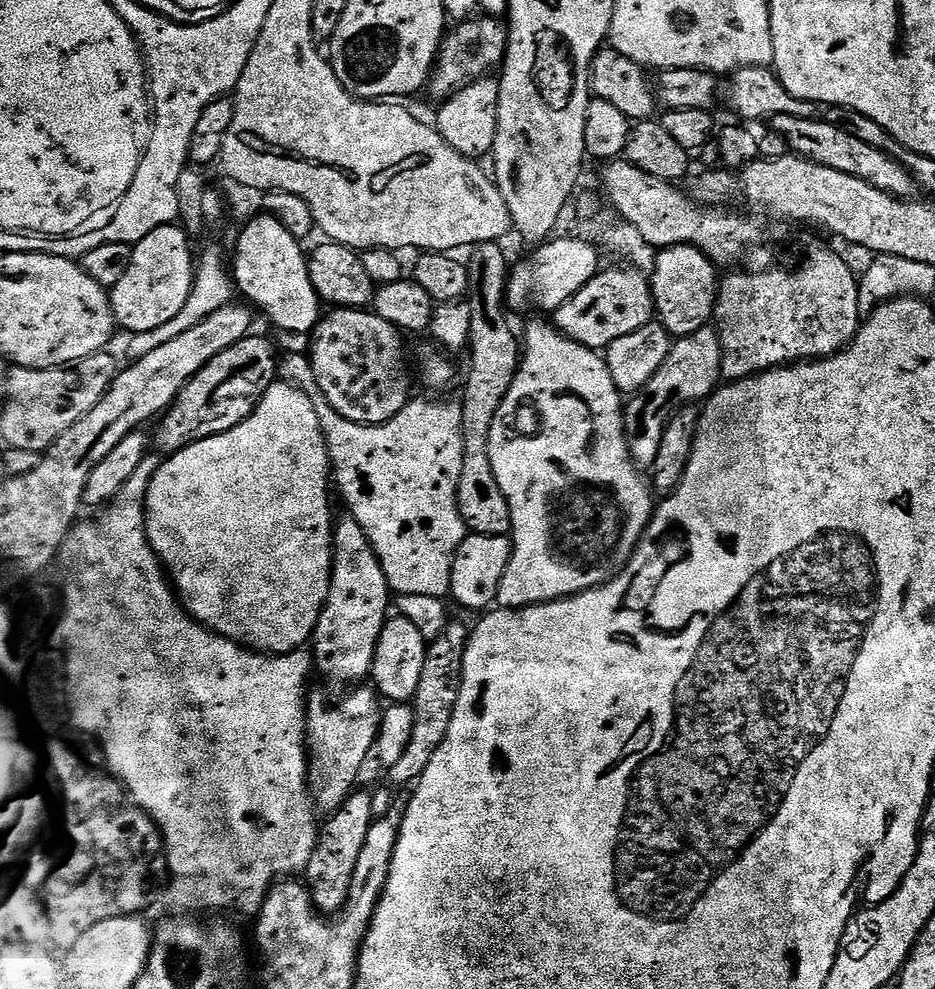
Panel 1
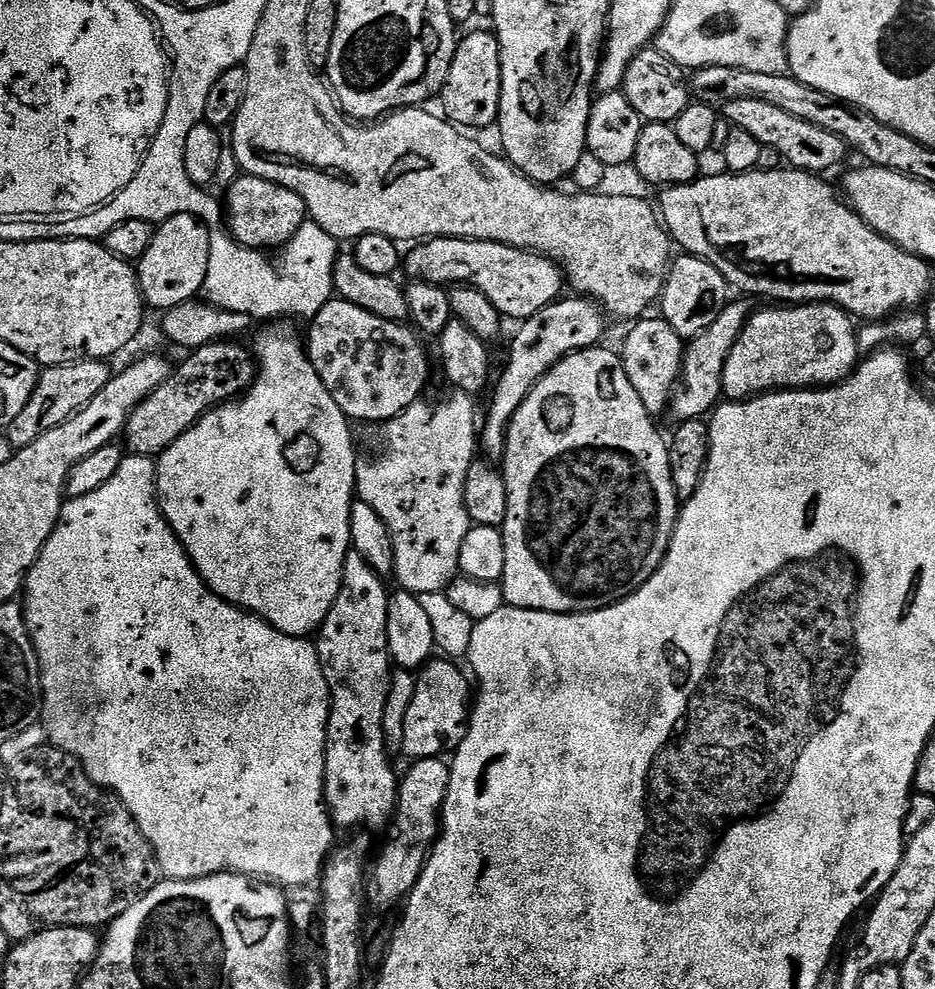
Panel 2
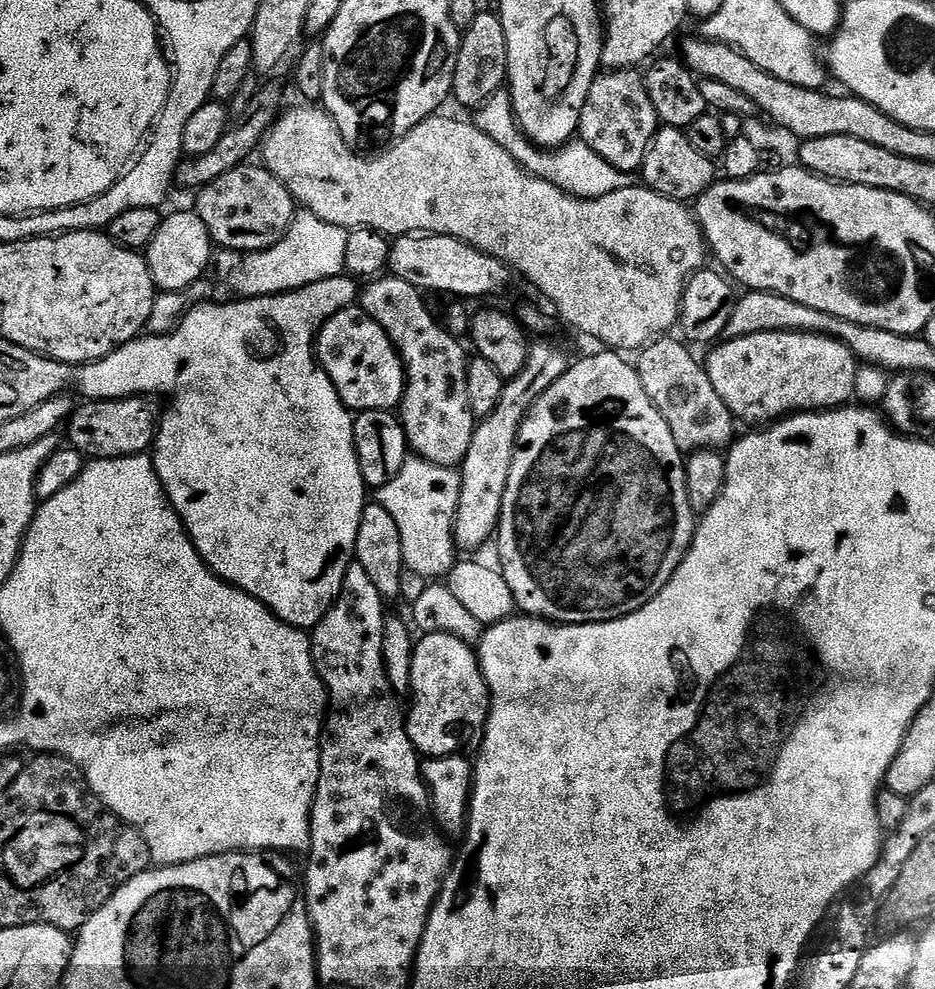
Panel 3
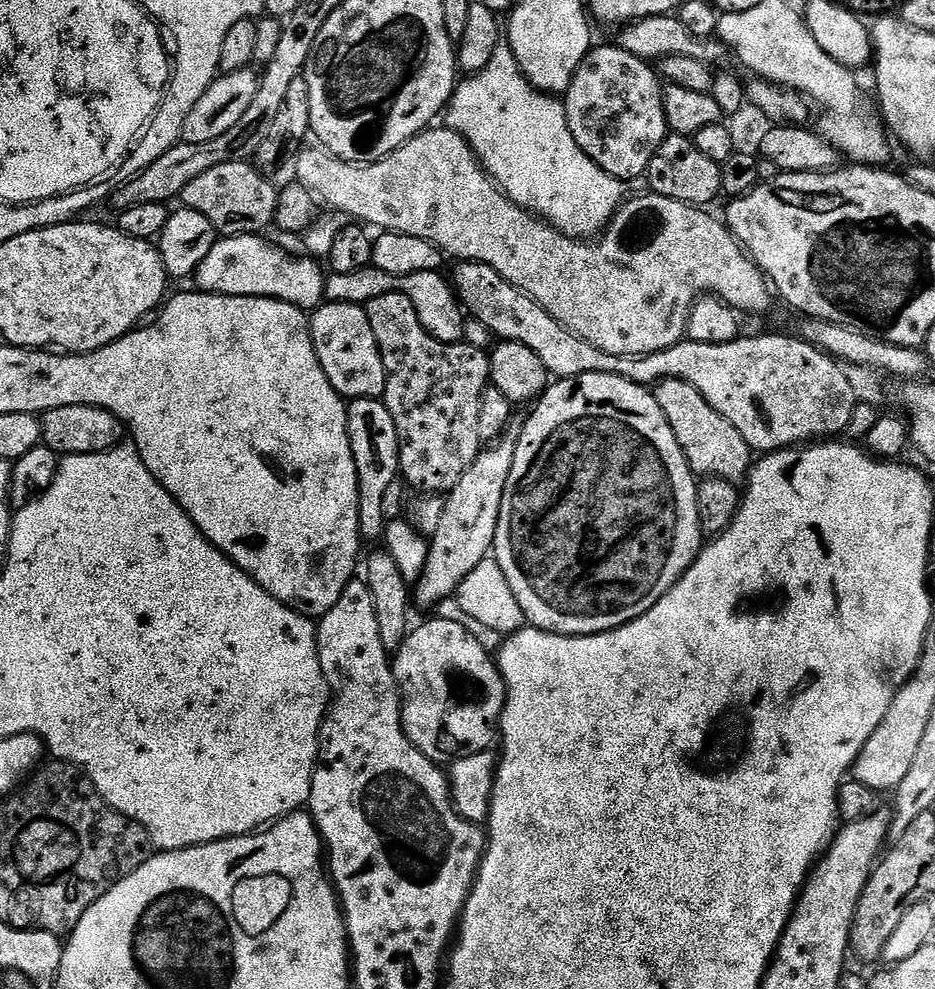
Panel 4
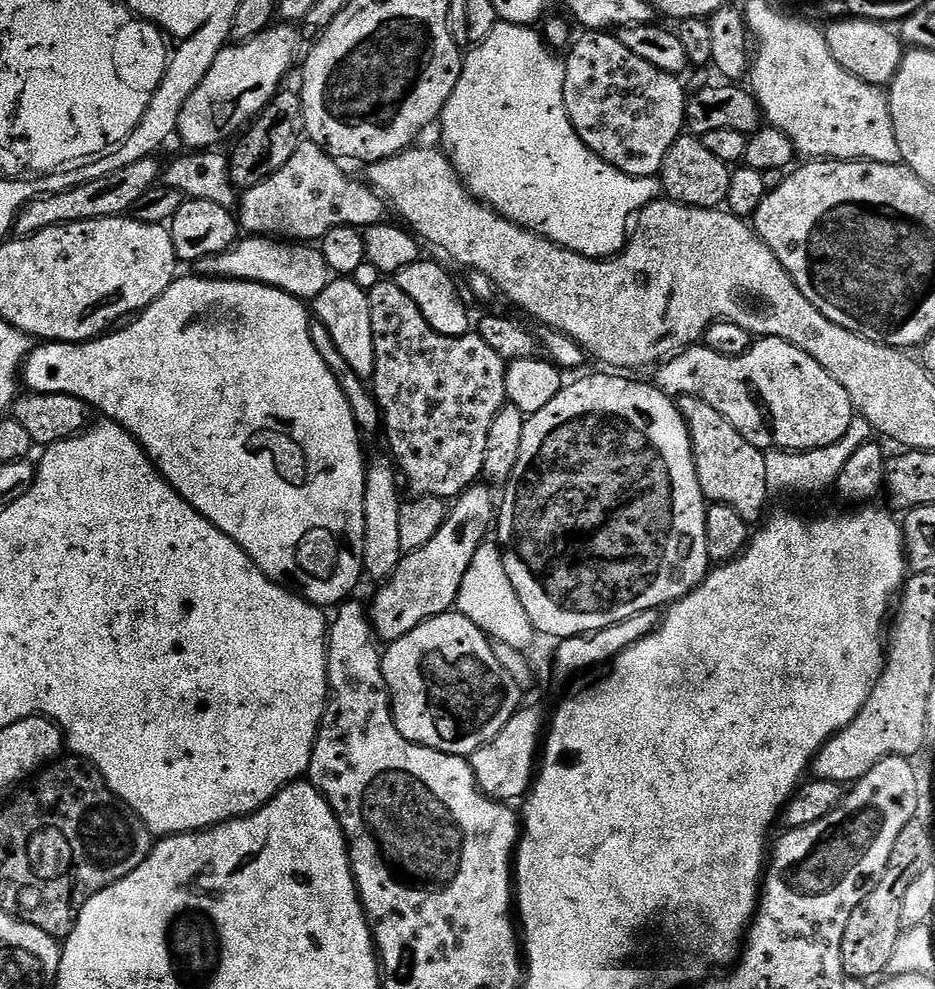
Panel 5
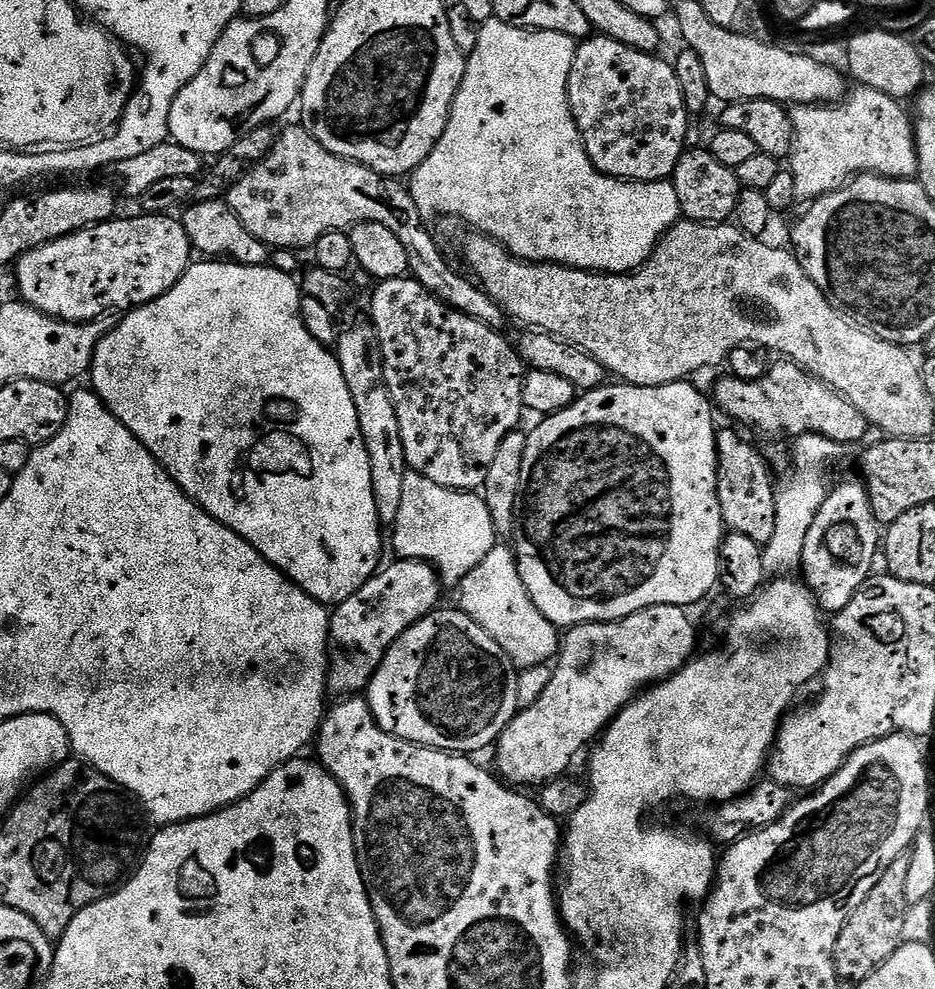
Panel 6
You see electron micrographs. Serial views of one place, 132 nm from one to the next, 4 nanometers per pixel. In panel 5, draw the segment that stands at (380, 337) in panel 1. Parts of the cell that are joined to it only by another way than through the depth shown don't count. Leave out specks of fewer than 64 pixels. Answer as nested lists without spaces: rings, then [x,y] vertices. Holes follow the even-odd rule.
[[[332,278],[329,279],[325,289],[314,299],[314,305],[316,305],[315,319],[316,316],[320,319],[320,324],[328,331],[328,336],[332,339],[337,354],[348,363],[347,367],[361,378],[371,377],[374,370],[374,330],[370,326],[370,302],[367,291],[356,285],[352,278]]]

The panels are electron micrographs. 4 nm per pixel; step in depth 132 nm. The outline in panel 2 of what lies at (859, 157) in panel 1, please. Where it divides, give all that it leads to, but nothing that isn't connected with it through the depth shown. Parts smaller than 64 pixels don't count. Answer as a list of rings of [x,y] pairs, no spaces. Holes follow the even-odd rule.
[[[738,98],[736,102],[726,102],[722,105],[722,116],[731,127],[746,130],[746,134],[758,138],[763,147],[778,150],[781,161],[797,172],[828,174],[824,172],[838,167],[844,155],[850,152],[838,134],[830,134],[830,130],[822,130],[822,126],[802,122],[802,118],[794,118],[794,114],[786,114],[767,102],[758,102],[758,98]]]

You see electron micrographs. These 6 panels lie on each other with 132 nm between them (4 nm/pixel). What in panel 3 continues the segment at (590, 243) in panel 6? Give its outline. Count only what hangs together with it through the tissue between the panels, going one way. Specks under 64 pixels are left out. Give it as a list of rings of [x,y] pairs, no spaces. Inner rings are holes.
[[[507,91],[496,92],[475,113],[475,116],[476,127],[490,134],[490,138],[494,138],[498,146],[505,148],[528,173],[558,186],[563,192],[568,192],[579,200],[602,198],[614,190],[633,187],[634,180],[629,173],[620,172],[614,166],[610,166],[606,158],[594,154],[594,150],[590,150],[590,146],[586,143],[569,142],[551,150],[537,148],[516,123],[516,116],[512,113],[512,99]]]

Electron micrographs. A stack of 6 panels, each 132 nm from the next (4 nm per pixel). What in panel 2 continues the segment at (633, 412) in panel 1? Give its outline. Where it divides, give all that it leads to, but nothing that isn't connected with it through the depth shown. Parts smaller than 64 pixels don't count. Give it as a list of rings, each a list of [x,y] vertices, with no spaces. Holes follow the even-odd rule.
[[[733,299],[724,307],[722,314],[714,318],[711,326],[706,326],[702,334],[687,341],[680,383],[672,393],[670,416],[673,416],[673,421],[699,420],[707,417],[717,407],[724,390],[724,359],[730,354],[734,342],[738,342],[742,330],[748,325],[749,316],[754,311],[753,305],[748,305],[749,301],[744,300]]]

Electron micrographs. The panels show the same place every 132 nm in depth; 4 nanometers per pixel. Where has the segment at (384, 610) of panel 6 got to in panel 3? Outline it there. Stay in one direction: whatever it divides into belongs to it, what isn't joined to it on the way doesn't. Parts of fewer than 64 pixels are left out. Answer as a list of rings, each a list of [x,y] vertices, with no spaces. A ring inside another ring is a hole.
[[[533,343],[528,349],[528,357],[526,358],[526,364],[522,366],[522,370],[516,377],[505,383],[502,396],[498,398],[498,404],[494,412],[477,423],[470,442],[470,450],[466,454],[464,463],[459,465],[458,468],[460,474],[460,497],[458,498],[458,510],[456,511],[455,547],[461,553],[476,554],[472,552],[478,551],[491,536],[493,539],[497,535],[500,511],[502,510],[502,498],[504,497],[506,482],[510,474],[510,462],[516,449],[518,430],[522,426],[522,422],[528,417],[528,411],[532,409],[532,404],[538,402],[538,398],[542,394],[546,394],[546,390],[550,390],[550,386],[554,386],[554,382],[558,382],[558,378],[562,378],[562,374],[566,374],[569,366],[570,359],[568,360],[567,354],[558,345]]]

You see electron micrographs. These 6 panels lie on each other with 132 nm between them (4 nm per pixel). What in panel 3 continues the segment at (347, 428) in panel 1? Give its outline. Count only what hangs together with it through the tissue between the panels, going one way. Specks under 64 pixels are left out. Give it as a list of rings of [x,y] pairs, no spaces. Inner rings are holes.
[[[412,454],[407,457],[397,477],[379,488],[378,496],[379,505],[398,526],[405,569],[428,578],[424,580],[438,580],[449,574],[458,556],[455,542],[460,497],[459,471],[426,462]]]

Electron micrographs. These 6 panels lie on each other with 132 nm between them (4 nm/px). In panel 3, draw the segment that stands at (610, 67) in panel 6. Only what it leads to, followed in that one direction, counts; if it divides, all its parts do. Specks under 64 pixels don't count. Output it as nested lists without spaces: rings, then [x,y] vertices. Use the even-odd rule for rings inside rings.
[[[604,70],[590,86],[590,94],[586,94],[586,106],[582,106],[578,136],[583,143],[590,146],[590,150],[594,150],[594,154],[606,158],[610,166],[614,166],[620,172],[636,174],[642,166],[642,158],[646,158],[646,150],[654,138],[657,127],[654,104],[646,94],[641,73],[636,70]]]

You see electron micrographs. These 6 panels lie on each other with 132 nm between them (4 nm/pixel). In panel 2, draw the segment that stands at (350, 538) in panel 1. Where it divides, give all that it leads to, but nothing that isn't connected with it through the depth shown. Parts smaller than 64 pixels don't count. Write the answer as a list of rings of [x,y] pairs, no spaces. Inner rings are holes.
[[[355,550],[349,551],[344,569],[342,570],[342,582],[338,590],[338,598],[334,598],[334,606],[330,614],[326,614],[323,626],[318,629],[318,635],[314,643],[316,653],[320,659],[320,665],[324,671],[324,677],[328,683],[328,689],[332,695],[332,713],[328,715],[328,737],[326,738],[326,762],[324,763],[324,802],[328,806],[328,815],[331,816],[333,825],[340,828],[356,828],[352,830],[368,830],[364,828],[380,828],[384,823],[393,819],[396,810],[396,798],[398,795],[398,772],[392,769],[390,755],[386,742],[383,740],[383,711],[386,708],[388,684],[390,677],[390,657],[387,644],[386,616],[389,589],[384,589],[385,581],[378,573],[371,569],[366,558]]]

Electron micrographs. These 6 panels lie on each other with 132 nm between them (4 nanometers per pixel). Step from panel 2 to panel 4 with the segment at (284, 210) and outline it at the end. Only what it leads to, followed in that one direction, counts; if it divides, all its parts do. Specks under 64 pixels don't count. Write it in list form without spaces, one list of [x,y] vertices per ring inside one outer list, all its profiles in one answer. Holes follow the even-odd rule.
[[[231,160],[206,170],[199,178],[194,178],[186,190],[178,197],[179,203],[190,210],[198,210],[215,226],[221,237],[236,235],[256,235],[267,233],[276,219],[276,207],[280,201],[278,188],[269,177],[263,176],[255,163],[248,160]]]

